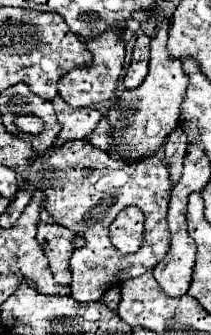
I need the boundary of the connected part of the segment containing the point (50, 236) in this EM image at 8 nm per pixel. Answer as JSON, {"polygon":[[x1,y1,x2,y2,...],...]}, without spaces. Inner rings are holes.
{"polygon":[[38,222,36,240,50,260,50,270,54,274,54,280,58,284,68,286,70,284,68,258,74,250,74,232,70,232,68,228,56,226,56,224]]}

